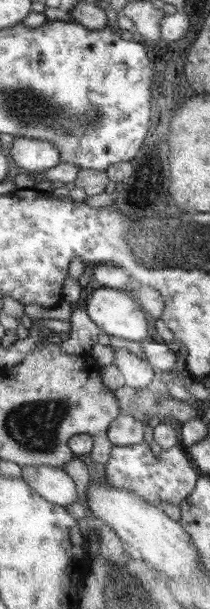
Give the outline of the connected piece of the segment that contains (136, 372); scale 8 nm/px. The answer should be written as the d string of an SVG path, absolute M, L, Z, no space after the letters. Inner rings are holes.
M122 345L114 348L114 365L124 375L126 384L134 389L146 388L156 378L154 368L144 358L128 352Z

